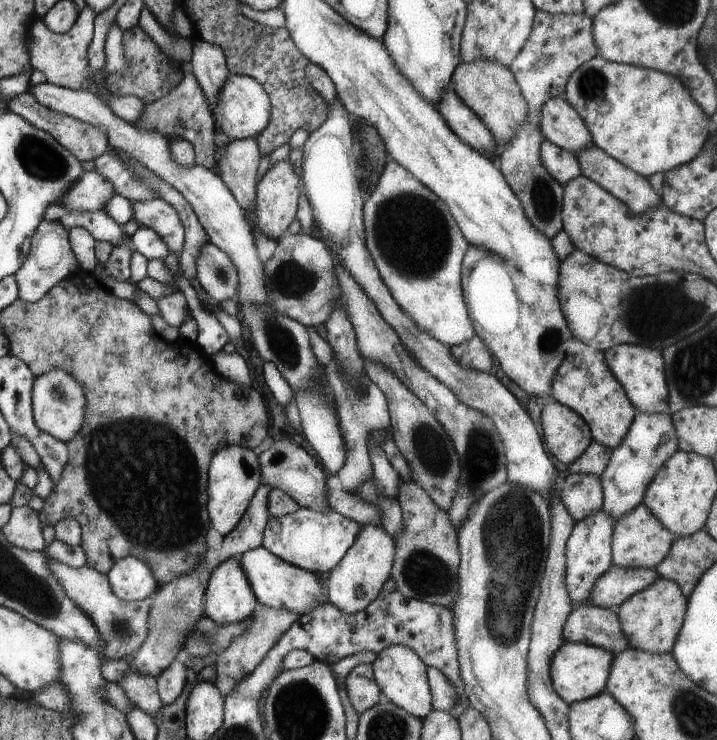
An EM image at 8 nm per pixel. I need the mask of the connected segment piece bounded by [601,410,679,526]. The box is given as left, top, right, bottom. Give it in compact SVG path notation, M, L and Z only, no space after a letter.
M667 410L663 412L639 412L635 414L623 444L615 448L609 456L607 468L601 474L601 488L603 488L603 506L601 512L611 520L615 526L617 520L633 512L639 504L643 504L643 496L659 468L663 468L663 462L671 458L679 450L677 442L677 432L673 424L673 414Z

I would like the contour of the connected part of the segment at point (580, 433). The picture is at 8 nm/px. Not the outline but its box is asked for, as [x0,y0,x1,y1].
[541,400,593,466]

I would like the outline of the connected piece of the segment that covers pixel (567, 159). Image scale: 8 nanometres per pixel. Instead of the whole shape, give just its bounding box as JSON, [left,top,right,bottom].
[541,138,581,186]

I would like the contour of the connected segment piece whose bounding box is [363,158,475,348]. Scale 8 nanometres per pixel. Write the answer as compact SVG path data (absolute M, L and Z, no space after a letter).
M389 158L389 162L385 164L377 188L371 192L369 198L365 198L363 228L365 246L379 272L381 282L389 290L393 302L401 308L401 312L413 318L419 330L451 348L475 334L461 290L461 264L469 244L461 236L455 220L449 216L447 206L439 202L433 192L429 192L419 180L411 176L411 172L407 172L407 168L403 168L393 158Z

